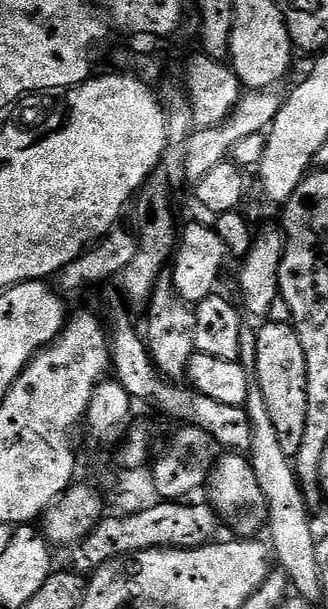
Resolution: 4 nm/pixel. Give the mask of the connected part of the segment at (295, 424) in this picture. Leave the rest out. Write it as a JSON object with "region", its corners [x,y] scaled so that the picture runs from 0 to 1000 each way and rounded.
{"region":[[[881,530],[811,532],[802,539],[790,537],[784,547],[780,635],[805,647],[805,660],[817,660],[817,681],[829,686],[829,700],[841,700],[854,732],[866,732],[866,739],[893,752],[927,721],[927,693],[939,680],[939,614],[927,568],[915,568],[915,555]]]}

